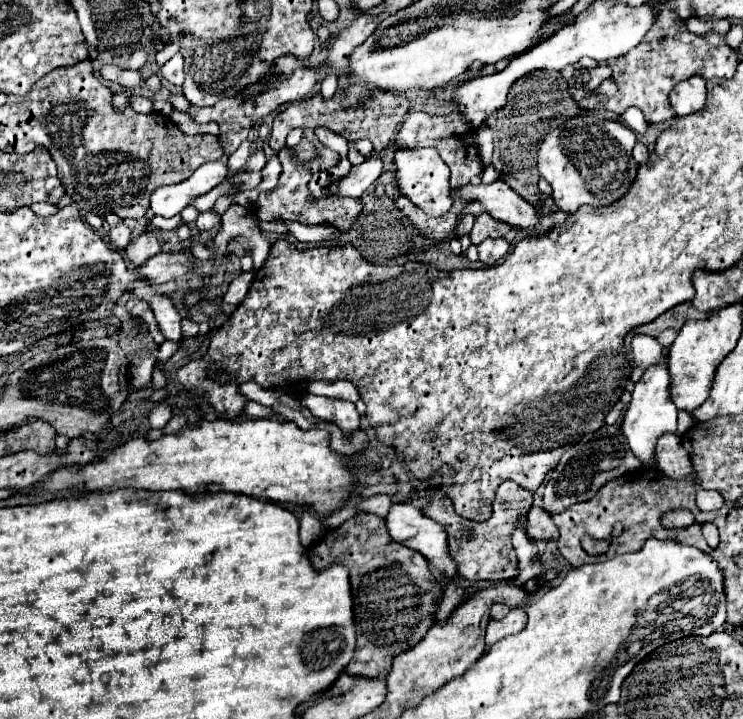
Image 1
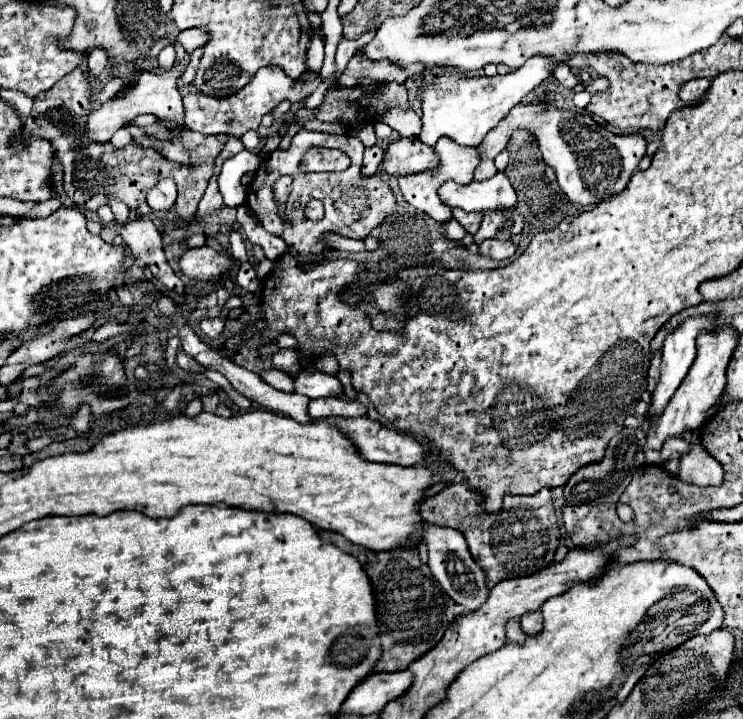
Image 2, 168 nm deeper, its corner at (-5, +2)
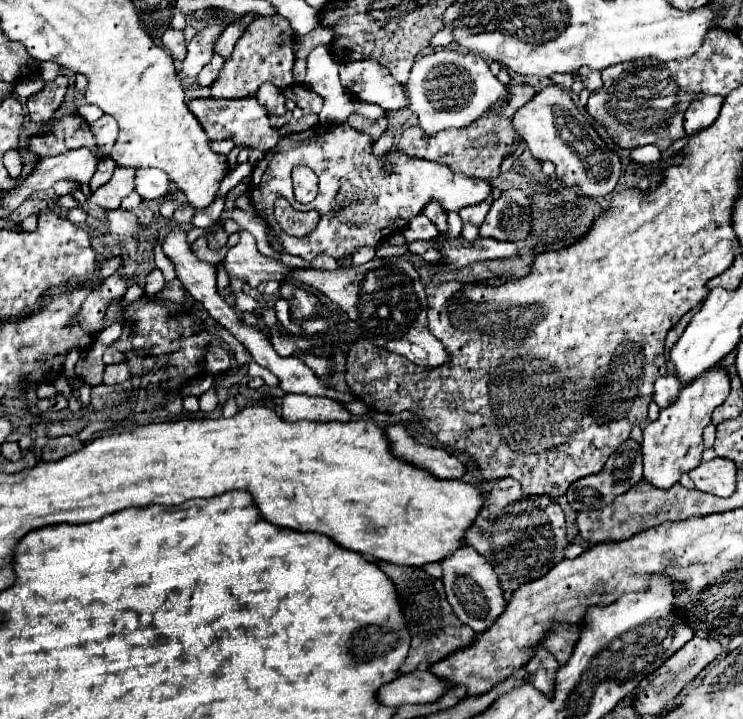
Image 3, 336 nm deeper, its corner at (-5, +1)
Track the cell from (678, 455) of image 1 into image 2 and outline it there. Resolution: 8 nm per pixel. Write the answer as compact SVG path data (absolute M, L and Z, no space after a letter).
M693 444L693 450L681 456L681 472L679 480L695 486L721 486L725 470L721 464L705 452L703 446Z

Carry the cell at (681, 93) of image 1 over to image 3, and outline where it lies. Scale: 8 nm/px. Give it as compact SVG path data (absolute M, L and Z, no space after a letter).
M699 93L689 109L685 111L685 131L687 135L691 135L697 129L705 129L709 127L709 123L713 123L717 119L717 113L723 105L723 97L721 95L705 95Z

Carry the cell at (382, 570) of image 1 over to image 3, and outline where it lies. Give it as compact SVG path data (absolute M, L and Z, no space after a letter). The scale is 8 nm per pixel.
M377 561L377 567L393 581L405 621L407 621L407 629L413 631L409 655L403 661L399 673L427 669L429 665L441 661L441 657L447 657L453 649L459 649L465 643L471 643L475 639L473 629L469 629L465 623L461 623L455 617L455 613L445 597L441 579L427 575L421 567L403 567L403 565L393 565L393 563L385 563L385 561Z

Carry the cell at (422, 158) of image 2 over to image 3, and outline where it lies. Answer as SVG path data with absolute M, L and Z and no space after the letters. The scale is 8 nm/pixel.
M511 83L509 87L513 89L513 97L505 107L501 107L501 113L497 113L497 117L485 117L485 121L477 121L477 125L469 125L469 129L449 129L437 135L425 135L421 133L421 127L409 127L403 131L397 143L397 151L409 157L443 163L453 173L463 173L463 175L481 177L481 179L497 177L501 161L513 153L513 143L517 141L517 135L513 133L513 127L511 127L511 117L535 93L535 89L527 83Z

